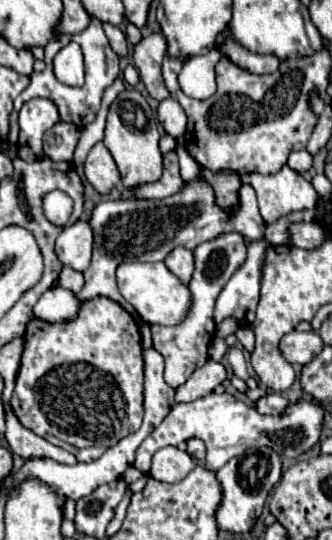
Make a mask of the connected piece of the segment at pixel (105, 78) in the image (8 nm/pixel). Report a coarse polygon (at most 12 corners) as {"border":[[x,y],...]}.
{"border":[[99,19],[69,39],[85,57],[81,87],[57,83],[53,55],[21,99],[49,97],[61,121],[83,129],[119,75]]}

